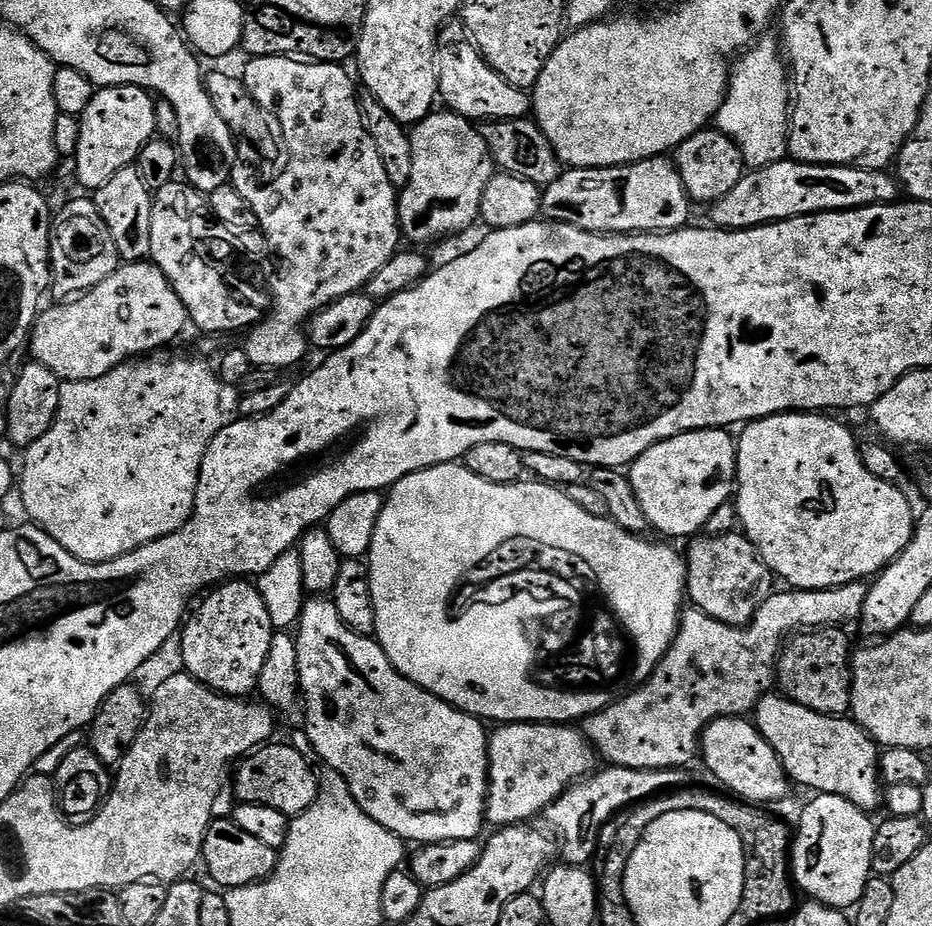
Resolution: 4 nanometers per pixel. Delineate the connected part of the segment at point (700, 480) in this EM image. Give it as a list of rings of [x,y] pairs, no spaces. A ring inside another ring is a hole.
[[[703,428],[697,432],[683,432],[674,438],[650,446],[646,454],[642,454],[631,464],[627,478],[634,486],[634,494],[638,494],[638,502],[642,502],[642,510],[646,510],[649,525],[664,535],[661,537],[692,538],[703,533],[718,506],[727,504],[733,499],[737,483],[736,440],[732,434],[723,428]]]

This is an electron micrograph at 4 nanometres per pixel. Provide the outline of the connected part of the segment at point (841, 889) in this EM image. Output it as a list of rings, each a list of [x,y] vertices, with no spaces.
[[[816,794],[804,808],[800,816],[800,829],[795,829],[794,843],[790,848],[790,871],[795,887],[805,897],[822,902],[831,908],[845,910],[855,909],[856,903],[862,898],[862,890],[866,890],[866,882],[874,875],[872,871],[872,851],[874,850],[874,834],[877,825],[867,811],[854,802],[841,796],[825,796]]]

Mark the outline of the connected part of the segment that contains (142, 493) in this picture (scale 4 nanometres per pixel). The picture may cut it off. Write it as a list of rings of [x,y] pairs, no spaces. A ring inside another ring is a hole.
[[[172,356],[169,360],[152,359],[156,358],[140,358],[135,362],[119,364],[110,374],[102,374],[102,378],[61,383],[58,414],[50,430],[46,430],[46,434],[42,434],[42,438],[38,438],[38,442],[31,444],[23,453],[24,469],[21,467],[18,472],[18,496],[20,492],[20,500],[28,511],[27,519],[46,534],[50,534],[50,538],[54,538],[58,546],[74,554],[74,558],[87,564],[105,564],[114,558],[122,558],[122,554],[130,554],[158,538],[174,534],[192,517],[196,508],[196,491],[200,485],[202,458],[226,420],[224,408],[220,405],[222,385],[213,365],[211,368],[206,361],[191,360],[188,356]]]

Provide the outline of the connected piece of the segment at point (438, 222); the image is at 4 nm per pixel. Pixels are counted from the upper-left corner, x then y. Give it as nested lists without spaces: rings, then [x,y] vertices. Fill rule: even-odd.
[[[434,110],[410,128],[410,146],[414,158],[414,171],[410,173],[410,182],[398,192],[400,209],[400,231],[416,244],[432,244],[435,240],[444,240],[447,236],[456,236],[464,232],[472,223],[480,220],[482,194],[486,191],[486,182],[497,171],[496,161],[490,154],[483,131],[473,121],[459,116],[451,110]]]

